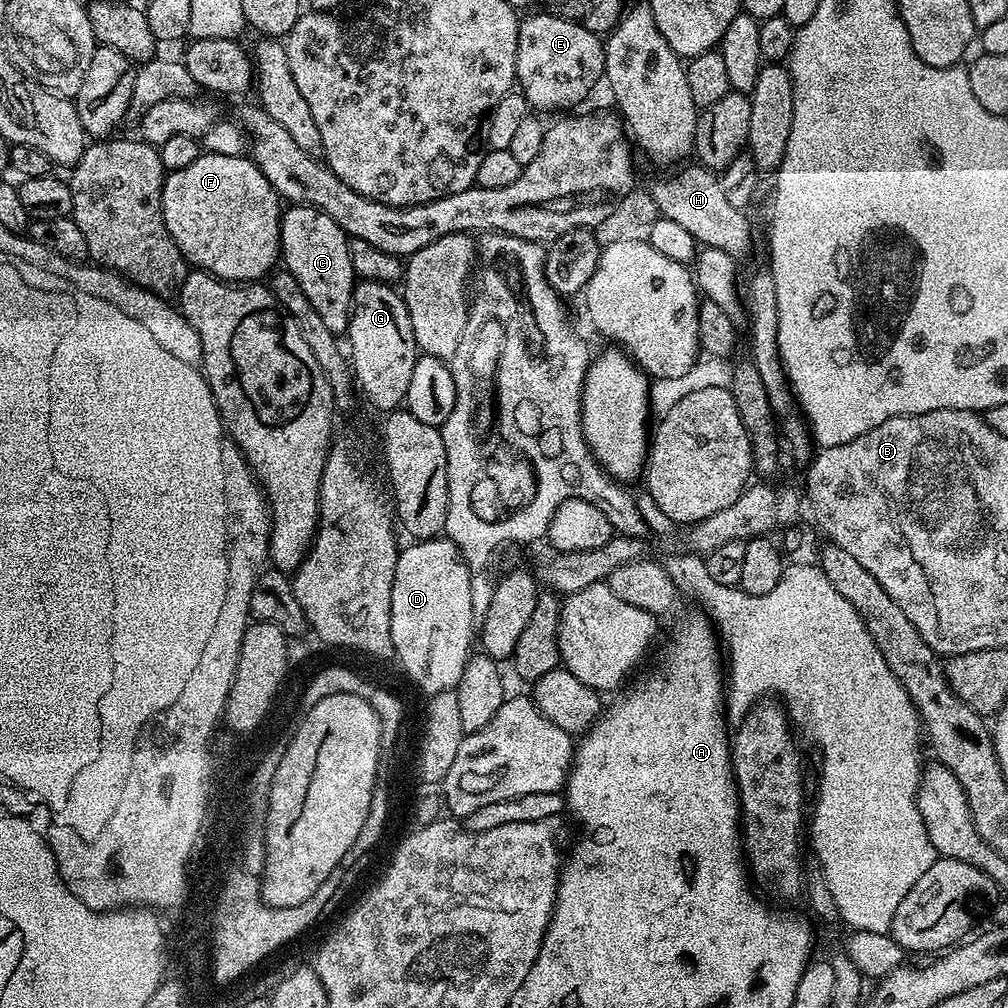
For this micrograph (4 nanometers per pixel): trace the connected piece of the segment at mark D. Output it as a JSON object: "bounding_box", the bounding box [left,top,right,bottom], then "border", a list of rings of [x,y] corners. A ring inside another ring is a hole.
{"bounding_box":[390,540,474,694],"border":[[[416,540],[409,548],[399,549],[390,598],[390,634],[396,647],[395,659],[400,659],[405,674],[425,694],[451,692],[460,683],[462,670],[466,670],[466,662],[474,648],[474,633],[470,614],[470,574],[453,540]]]}

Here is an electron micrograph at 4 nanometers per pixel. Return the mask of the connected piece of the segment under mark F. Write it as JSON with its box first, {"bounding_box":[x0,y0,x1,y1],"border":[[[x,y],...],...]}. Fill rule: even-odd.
{"bounding_box":[162,152,282,282],"border":[[[204,152],[190,166],[167,173],[162,186],[162,218],[170,238],[193,269],[208,272],[225,282],[260,282],[277,267],[280,254],[282,200],[247,155],[227,156]]]}

